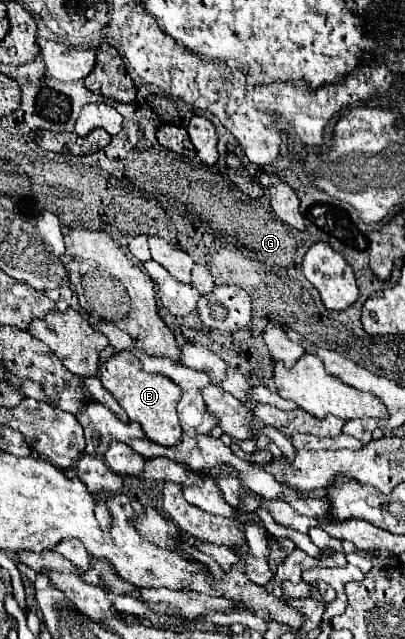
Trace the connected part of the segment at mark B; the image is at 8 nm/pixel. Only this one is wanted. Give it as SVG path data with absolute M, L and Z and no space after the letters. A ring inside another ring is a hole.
M118 352L112 358L108 358L104 364L100 364L100 380L106 390L112 392L112 396L120 402L120 406L126 410L130 420L138 422L146 436L160 444L160 446L176 446L182 438L182 428L178 422L176 406L180 402L180 386L176 386L168 376L164 374L148 374L142 370L140 360L132 352Z

